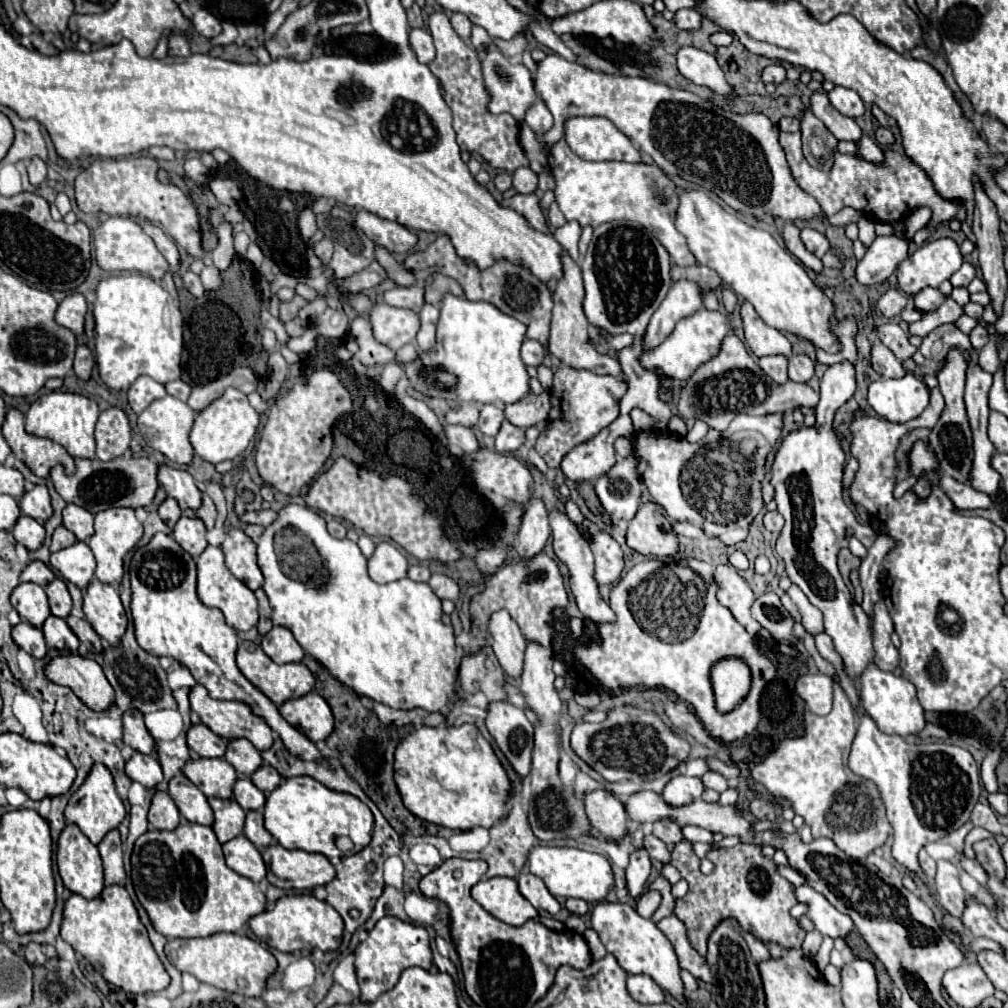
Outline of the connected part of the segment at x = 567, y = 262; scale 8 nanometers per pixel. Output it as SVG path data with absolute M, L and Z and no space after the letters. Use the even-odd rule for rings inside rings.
M567 252L561 254L563 264L563 276L557 280L553 290L553 318L551 318L551 336L549 336L549 352L559 358L563 364L569 364L577 370L589 370L589 372L613 372L613 376L621 376L621 366L617 358L605 356L597 352L589 344L589 322L583 312L583 280L581 280L581 268L569 258Z

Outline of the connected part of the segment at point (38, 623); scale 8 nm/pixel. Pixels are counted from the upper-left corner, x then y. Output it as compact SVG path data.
M31 582L19 584L13 590L11 604L19 612L19 616L23 620L27 620L35 628L41 628L43 622L45 622L45 618L51 616L45 590L41 586L37 586L37 584L31 584Z

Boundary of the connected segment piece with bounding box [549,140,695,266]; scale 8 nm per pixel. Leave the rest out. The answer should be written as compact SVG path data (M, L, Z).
M559 140L549 150L549 170L555 178L555 202L563 216L571 222L577 220L581 226L599 226L613 220L633 220L647 228L657 240L667 248L675 266L693 266L695 258L687 248L685 236L675 228L675 210L677 210L677 186L657 168L657 178L651 174L651 166L647 164L627 164L627 162L585 162L577 154L573 154L565 140Z

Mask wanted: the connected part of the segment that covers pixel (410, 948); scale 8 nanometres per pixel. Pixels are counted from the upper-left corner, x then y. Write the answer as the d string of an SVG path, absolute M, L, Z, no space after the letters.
M395 916L381 918L375 928L369 932L367 940L361 942L355 950L355 970L361 990L361 1002L375 1002L383 992L391 990L403 970L419 966L429 970L433 966L433 954L429 946L429 934L423 926L415 926L409 922L401 922Z

